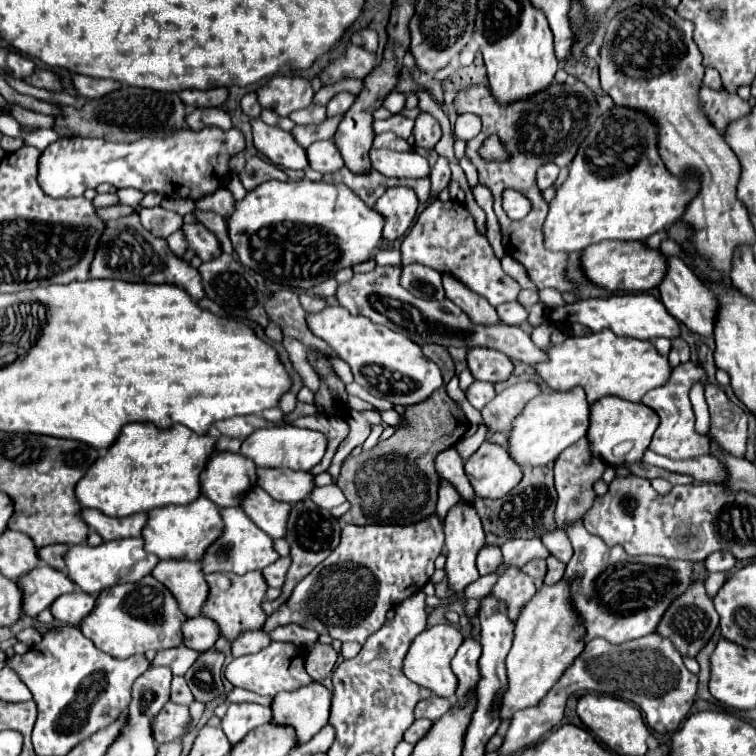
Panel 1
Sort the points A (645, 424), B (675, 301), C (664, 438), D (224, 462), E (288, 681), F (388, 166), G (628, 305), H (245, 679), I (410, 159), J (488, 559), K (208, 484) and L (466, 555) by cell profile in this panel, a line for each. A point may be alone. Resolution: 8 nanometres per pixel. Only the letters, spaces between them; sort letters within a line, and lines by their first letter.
A
B
C
D K
E H
F I
G
J
L

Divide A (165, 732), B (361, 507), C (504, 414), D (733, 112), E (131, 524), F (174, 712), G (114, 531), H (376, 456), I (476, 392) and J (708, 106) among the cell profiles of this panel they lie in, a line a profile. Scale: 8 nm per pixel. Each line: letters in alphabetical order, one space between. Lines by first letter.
A F
B H
C
D J
E G
I

